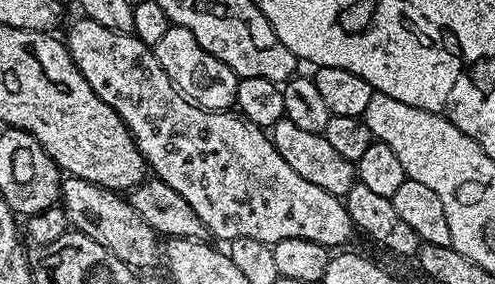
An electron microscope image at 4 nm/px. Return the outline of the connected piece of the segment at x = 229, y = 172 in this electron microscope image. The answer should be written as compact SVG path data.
M87 18L79 19L69 26L66 43L70 58L78 66L82 78L86 78L86 82L90 82L90 90L94 90L94 94L98 94L98 98L102 98L102 102L122 118L151 175L166 182L170 190L178 190L213 237L216 235L223 242L254 238L271 245L282 242L282 238L306 238L323 244L329 250L347 245L344 243L354 233L354 225L341 197L331 196L322 190L322 186L314 186L314 182L306 182L306 178L290 170L282 154L274 150L265 129L232 110L211 112L199 108L172 85L170 78L166 78L166 70L158 66L155 51L137 36L106 30L106 26L98 26L98 22Z

